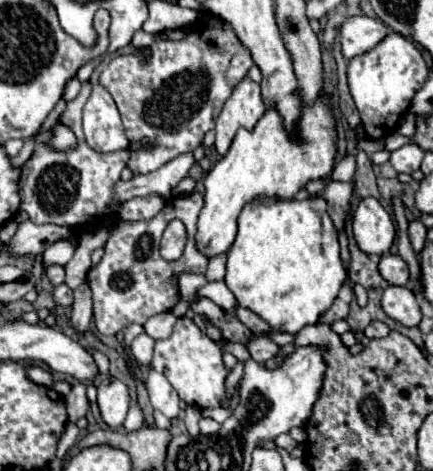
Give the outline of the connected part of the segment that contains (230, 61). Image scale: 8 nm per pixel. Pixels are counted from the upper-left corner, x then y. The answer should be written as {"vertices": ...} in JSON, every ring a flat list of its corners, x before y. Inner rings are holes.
{"vertices":[[207,20,185,30,185,38,181,40,171,40,165,32,159,32,151,44,149,62,143,62,135,54,111,60,99,82,111,92,121,112,131,144,129,170,133,174,147,174,179,154,193,152,203,136,215,128,225,100,253,64,249,48,241,46,229,22,213,26],[141,138,153,140,155,148,139,150]]}

